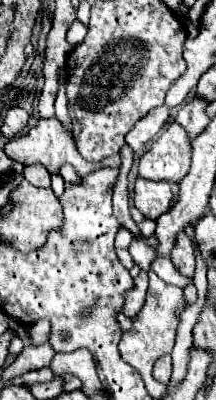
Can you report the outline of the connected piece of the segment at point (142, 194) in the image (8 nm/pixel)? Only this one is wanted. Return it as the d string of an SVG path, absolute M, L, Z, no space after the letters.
M136 178L134 184L134 206L146 216L156 220L178 200L178 184L174 182L154 182Z

